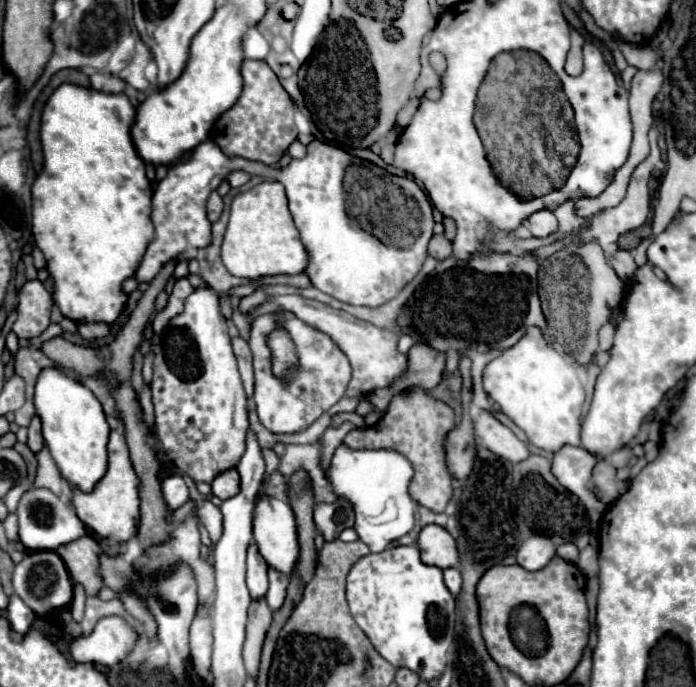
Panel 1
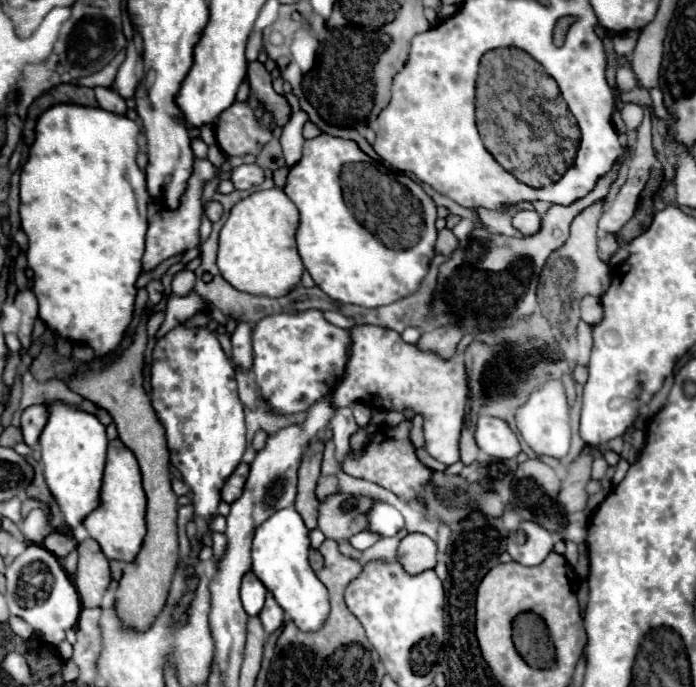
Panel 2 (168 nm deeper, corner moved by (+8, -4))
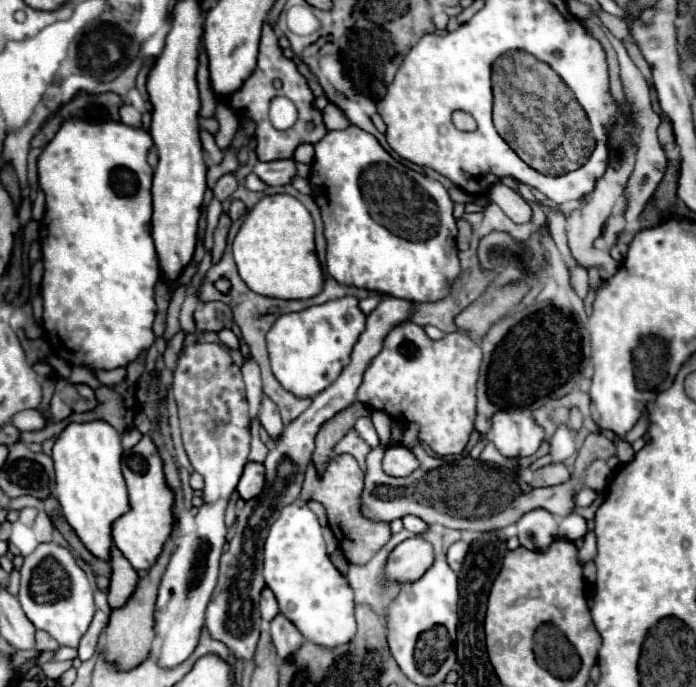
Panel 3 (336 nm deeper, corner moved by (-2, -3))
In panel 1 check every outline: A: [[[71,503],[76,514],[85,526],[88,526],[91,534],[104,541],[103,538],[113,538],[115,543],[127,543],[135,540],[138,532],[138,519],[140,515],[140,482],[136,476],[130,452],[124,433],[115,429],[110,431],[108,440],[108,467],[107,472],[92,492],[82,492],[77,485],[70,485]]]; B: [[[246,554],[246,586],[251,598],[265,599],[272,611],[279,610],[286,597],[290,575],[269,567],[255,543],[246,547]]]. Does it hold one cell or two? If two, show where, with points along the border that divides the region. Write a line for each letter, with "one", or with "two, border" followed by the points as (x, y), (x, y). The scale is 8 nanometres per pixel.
A: one
B: two, border (268, 566), (268, 586), (263, 596), (264, 598)

